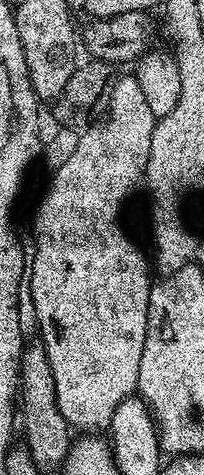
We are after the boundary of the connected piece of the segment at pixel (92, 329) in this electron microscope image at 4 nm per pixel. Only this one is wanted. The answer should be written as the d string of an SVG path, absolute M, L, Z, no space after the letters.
M127 75L114 82L111 86L111 101L108 103L105 116L98 123L92 124L90 127L84 128L82 132L79 133L79 142L77 147L73 151L73 155L69 155L69 159L66 163L61 163L59 169L54 170L50 174L51 182L47 185L47 190L43 193L43 198L39 201L39 206L35 209L35 262L30 262L29 265L29 284L31 287L31 302L35 308L35 325L41 336L41 344L45 347L45 351L49 355L49 367L53 367L53 383L55 384L55 390L57 391L57 407L61 411L61 415L67 421L68 426L72 430L78 431L78 429L83 429L79 431L103 431L110 426L111 420L113 419L113 413L117 411L117 407L121 407L121 403L125 398L132 396L136 392L137 386L139 384L139 368L141 367L141 355L143 354L143 348L145 347L145 335L147 334L147 316L149 315L149 295L151 294L151 286L153 284L153 277L147 274L147 259L149 263L149 257L143 254L143 249L130 237L129 234L123 230L123 225L119 222L119 212L123 209L123 200L131 193L131 188L135 184L142 182L144 180L144 169L147 166L147 160L150 157L150 143L153 138L153 131L155 127L156 117L153 115L153 111L149 111L149 103L145 103L145 95L141 92L141 83L137 83L137 79L133 75Z

